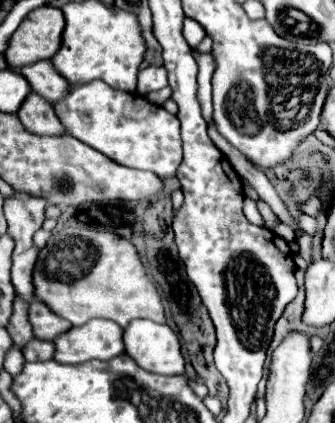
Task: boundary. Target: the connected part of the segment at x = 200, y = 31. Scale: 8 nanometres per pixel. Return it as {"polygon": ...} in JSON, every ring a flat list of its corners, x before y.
{"polygon":[[186,18,186,20,184,20,184,36,186,36,188,44,190,44,192,48,196,48,196,46,200,44,200,40,204,38,204,28,202,28,196,20]]}

